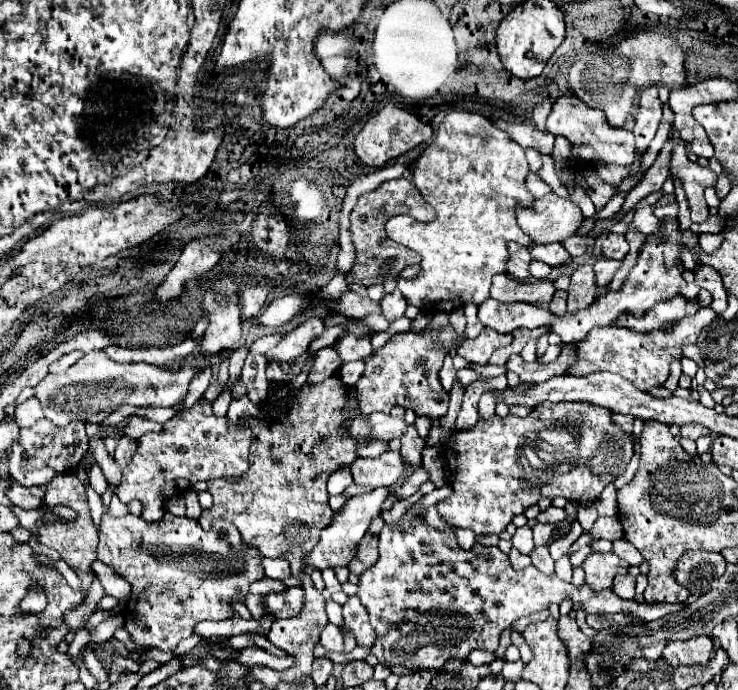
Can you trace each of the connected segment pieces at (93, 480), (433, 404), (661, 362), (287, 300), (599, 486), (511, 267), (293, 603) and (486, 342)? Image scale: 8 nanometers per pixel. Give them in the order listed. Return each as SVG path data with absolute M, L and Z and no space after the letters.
M94 463L94 465L92 465L88 479L90 479L90 485L94 487L94 491L96 491L98 495L102 495L102 493L106 491L108 481L106 481L106 477L104 477L104 473L102 473L102 469L100 469L100 465L98 465L98 463Z
M450 325L436 333L396 333L376 353L364 361L366 369L356 383L360 411L364 415L372 411L390 413L394 407L412 409L416 417L438 419L448 411L448 391L440 383L440 369L444 355L456 341L456 333Z
M703 307L695 315L682 318L674 331L650 331L646 335L626 331L626 327L596 327L582 343L578 343L578 361L568 373L584 377L596 371L610 371L622 375L640 391L662 387L670 375L670 361L682 355L682 347L696 344L700 331L716 317L711 307Z
M287 294L276 298L258 318L251 319L254 325L280 326L289 322L302 307L302 300L298 295Z
M538 403L532 413L528 417L518 417L518 415L512 415L508 413L506 417L498 417L498 415L492 415L490 419L478 419L476 427L472 429L466 429L466 431L454 431L450 435L450 439L444 443L444 457L448 461L448 471L450 471L450 487L452 487L452 493L448 499L436 503L436 509L440 513L442 519L446 519L450 525L454 527L462 527L462 529L470 529L474 531L476 535L488 535L488 533L502 533L508 523L512 521L514 515L520 515L526 511L526 507L530 505L536 505L542 497L548 497L548 499L554 499L558 495L566 497L568 501L576 501L576 503L582 503L582 505L588 505L592 501L598 499L598 495L602 493L602 489L614 481L620 473L624 473L626 465L630 463L632 455L634 455L634 447L632 447L632 437L626 435L620 427L616 427L610 419L610 411L606 411L604 407L594 407L590 403Z
M508 243L508 249L510 249L510 259L508 259L508 273L512 277L518 277L520 280L525 280L530 271L528 271L528 263L532 261L530 253L526 251L526 247L518 245L518 243Z
M290 587L280 593L264 595L264 617L288 619L300 613L304 601L304 591L300 587Z
M484 327L482 333L476 339L466 339L460 345L458 355L462 355L470 363L488 363L494 349L510 345L510 343L512 343L510 333L502 335L502 333L498 333L498 331L490 329L490 327Z

